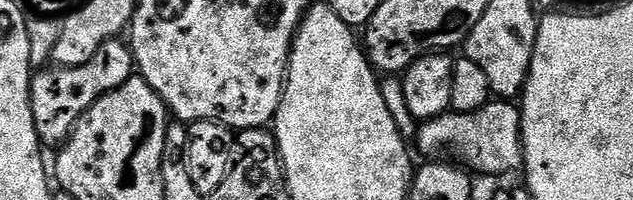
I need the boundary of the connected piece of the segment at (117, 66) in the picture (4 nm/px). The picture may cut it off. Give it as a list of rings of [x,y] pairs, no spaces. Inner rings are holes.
[[[122,38],[110,39],[80,67],[55,67],[51,71],[39,69],[31,77],[31,109],[33,121],[44,148],[58,148],[70,137],[75,122],[89,110],[101,96],[109,94],[130,79],[136,70],[135,56]]]

